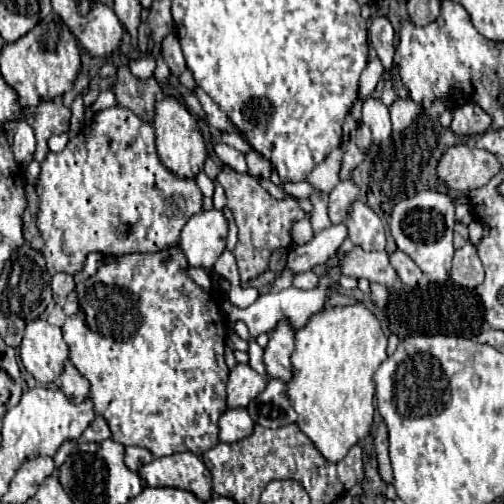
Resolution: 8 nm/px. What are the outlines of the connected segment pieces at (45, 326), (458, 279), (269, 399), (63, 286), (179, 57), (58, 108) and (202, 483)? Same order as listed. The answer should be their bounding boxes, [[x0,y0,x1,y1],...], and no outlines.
[[19,319,69,383],[451,243,483,289],[245,379,297,429],[51,273,75,297],[163,33,185,77],[35,101,71,161],[139,453,213,501]]

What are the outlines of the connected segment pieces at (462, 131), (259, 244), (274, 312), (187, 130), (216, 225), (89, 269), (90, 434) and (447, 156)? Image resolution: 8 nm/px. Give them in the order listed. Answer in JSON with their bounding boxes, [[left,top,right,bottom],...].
[[449,103,491,137],[217,165,305,281],[221,275,331,337],[153,97,207,177],[179,209,229,271],[75,253,103,283],[79,417,111,443],[437,143,501,193]]

